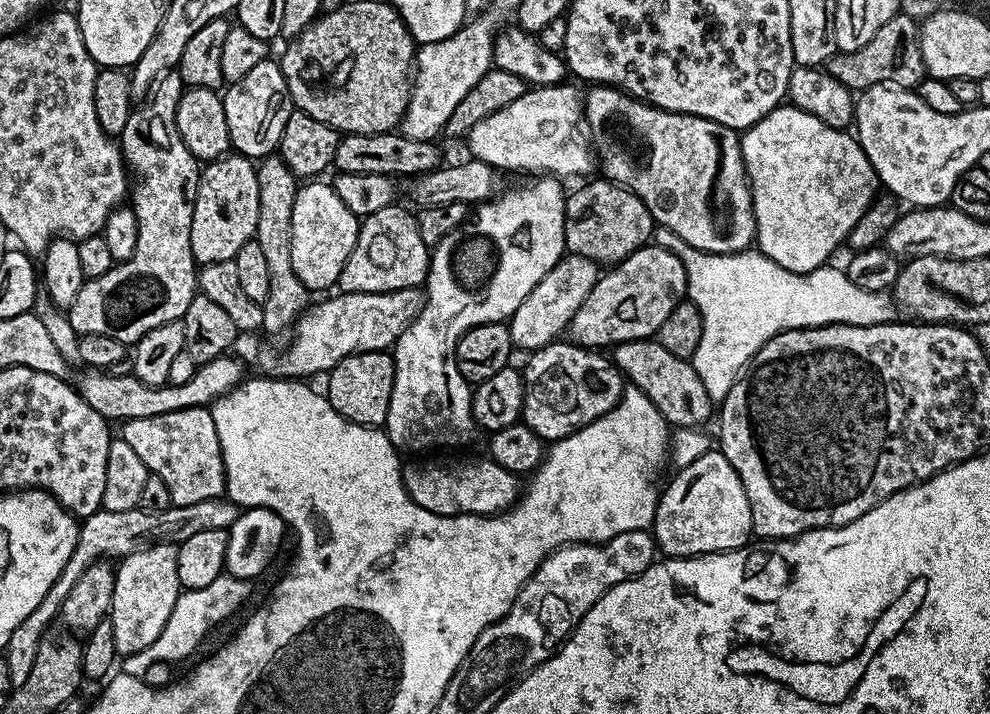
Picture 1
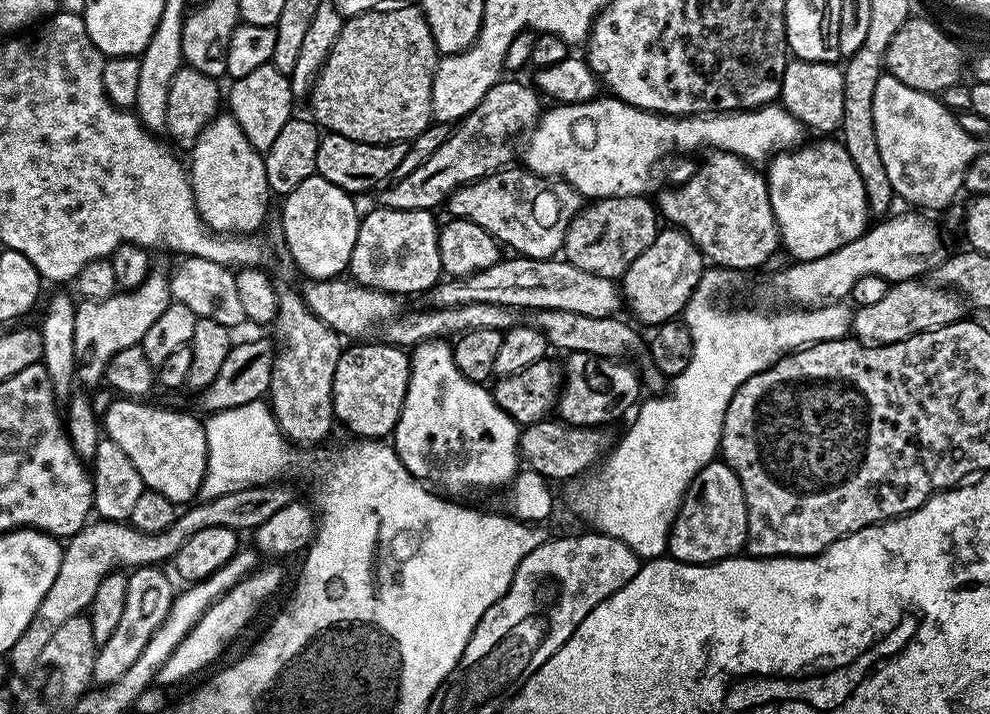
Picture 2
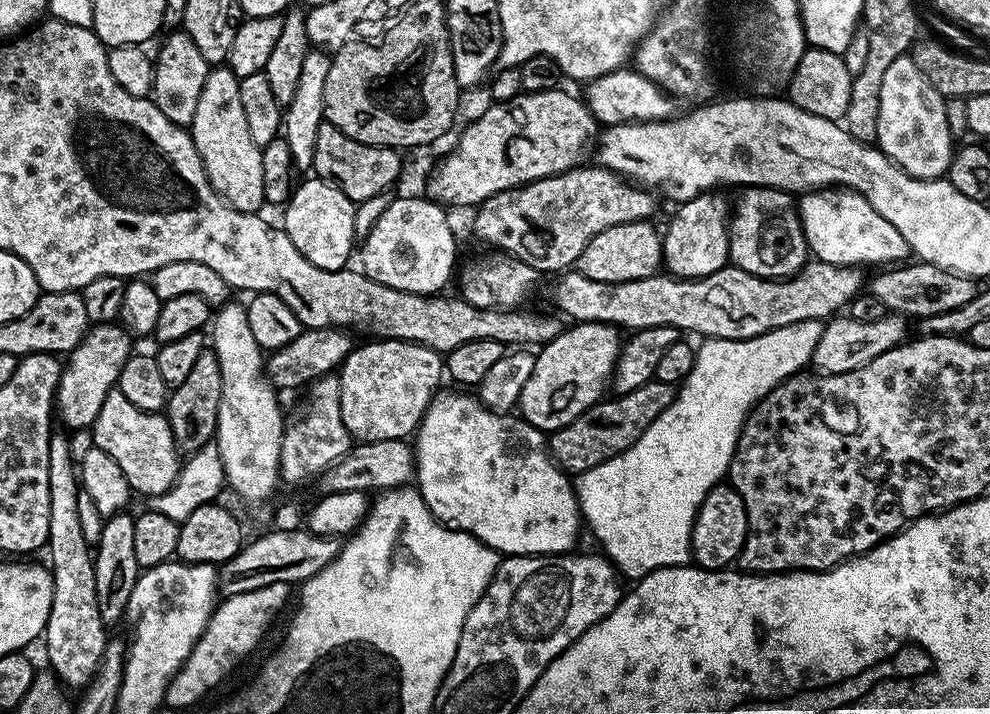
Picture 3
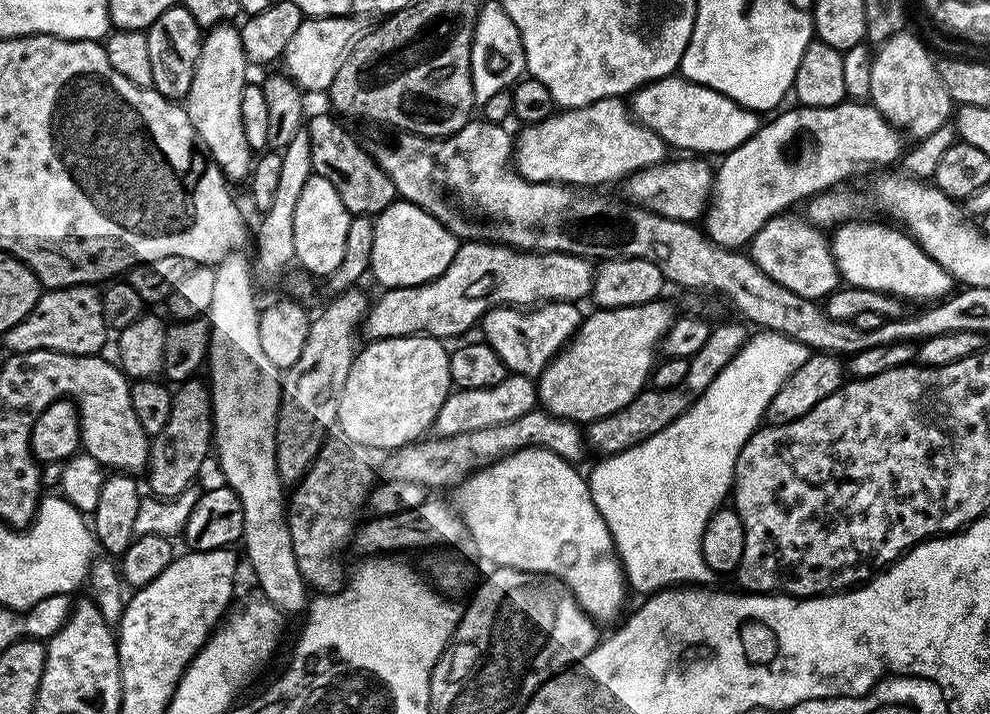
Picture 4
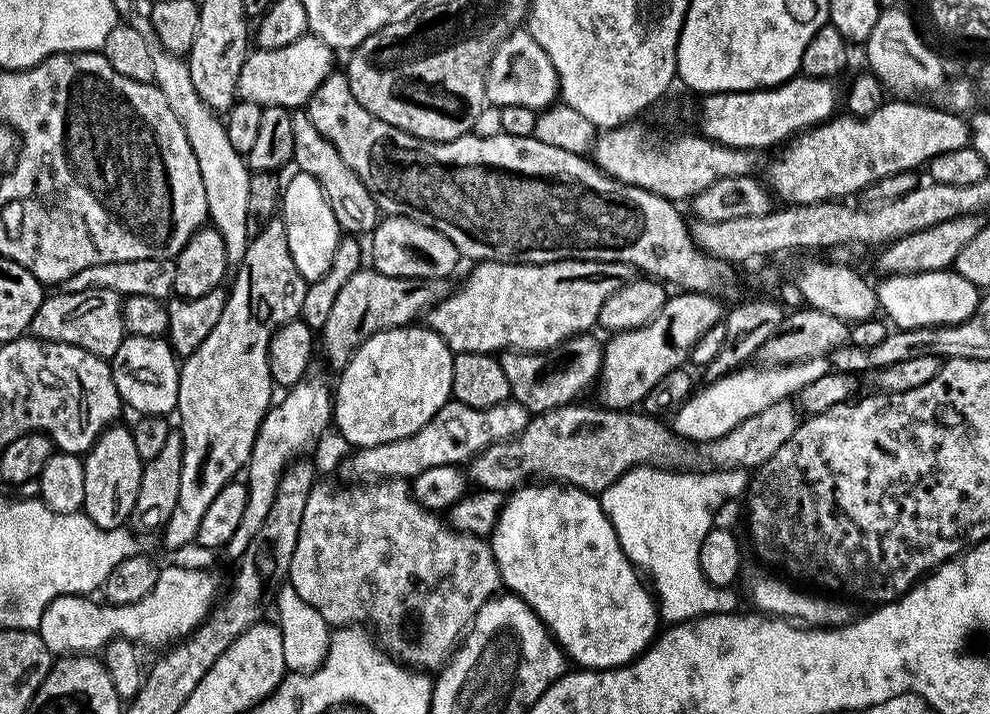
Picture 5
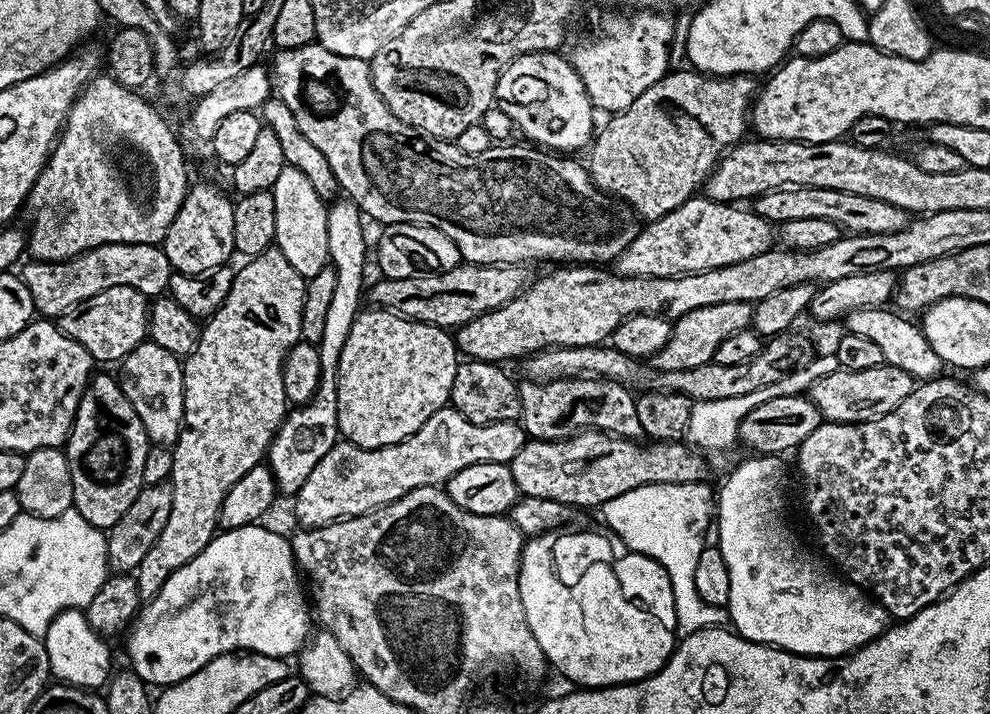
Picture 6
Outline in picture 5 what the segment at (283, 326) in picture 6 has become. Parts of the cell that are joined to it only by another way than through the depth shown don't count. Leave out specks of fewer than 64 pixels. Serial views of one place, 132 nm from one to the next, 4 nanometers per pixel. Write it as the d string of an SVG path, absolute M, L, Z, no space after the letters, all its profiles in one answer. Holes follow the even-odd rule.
M277 218L249 239L248 249L242 262L231 277L232 288L227 289L228 301L226 310L222 310L222 318L218 318L218 326L210 330L206 342L194 350L194 354L183 357L178 378L178 402L175 415L180 416L178 431L184 439L182 456L182 490L178 490L178 506L174 514L170 514L167 524L162 529L162 544L168 548L184 548L195 541L198 526L210 502L218 495L218 490L233 479L236 471L247 465L254 438L260 429L262 418L274 403L274 385L270 374L268 347L270 338L282 325L297 319L300 315L302 298L306 298L308 284L298 274L298 266L294 266L294 258L290 258L290 245L286 243L286 226Z

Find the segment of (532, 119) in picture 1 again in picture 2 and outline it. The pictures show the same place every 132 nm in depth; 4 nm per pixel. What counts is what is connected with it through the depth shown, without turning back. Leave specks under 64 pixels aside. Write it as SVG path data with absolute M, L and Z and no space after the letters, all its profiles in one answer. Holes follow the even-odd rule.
M611 94L601 95L599 98L591 100L590 102L582 102L581 104L556 104L552 109L545 111L541 115L539 123L532 129L530 135L526 140L526 147L522 152L522 160L526 165L528 171L537 172L539 176L551 176L564 180L575 191L579 192L581 197L591 198L592 200L605 200L611 196L643 196L649 190L648 187L652 184L652 171L656 168L656 163L659 160L664 160L667 156L672 156L675 152L696 152L699 148L703 150L719 150L722 152L729 152L734 154L740 160L745 162L757 162L756 160L764 160L763 162L771 161L772 157L793 148L799 148L805 143L806 129L804 125L798 122L798 118L794 118L786 109L779 103L773 102L764 108L753 108L750 112L717 112L707 116L662 116L658 112L647 112L641 108L630 106L626 102L616 99Z

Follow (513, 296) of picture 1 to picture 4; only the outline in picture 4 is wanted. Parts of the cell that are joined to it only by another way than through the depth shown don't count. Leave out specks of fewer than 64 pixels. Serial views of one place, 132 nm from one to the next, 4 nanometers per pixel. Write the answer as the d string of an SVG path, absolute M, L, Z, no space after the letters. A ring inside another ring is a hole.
M523 448L517 452L510 453L509 456L504 456L501 460L494 461L493 464L481 466L465 476L454 489L454 503L457 510L460 511L461 518L464 519L468 527L468 540L470 544L476 547L476 552L482 559L489 560L489 565L498 568L526 570L527 572L541 572L547 576L558 578L574 594L574 598L580 603L582 610L588 613L593 620L601 625L608 623L608 625L611 625L613 622L621 619L622 613L625 611L624 599L630 596L630 588L626 583L624 570L620 567L620 557L616 555L612 547L610 530L606 526L602 514L598 514L598 506L594 506L594 498L588 489L585 473L583 471L580 473L576 468L579 467L573 461L563 460L558 454L554 454L545 448Z

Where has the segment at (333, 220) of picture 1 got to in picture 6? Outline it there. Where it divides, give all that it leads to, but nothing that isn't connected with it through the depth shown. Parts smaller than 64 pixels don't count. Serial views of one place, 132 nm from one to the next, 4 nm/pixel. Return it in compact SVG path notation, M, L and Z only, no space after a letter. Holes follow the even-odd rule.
M285 166L270 191L274 194L274 244L282 250L282 254L286 254L286 262L290 262L290 266L294 266L294 270L298 270L298 274L305 278L329 267L326 238L329 205L318 194L318 190L310 186L309 180L299 170Z

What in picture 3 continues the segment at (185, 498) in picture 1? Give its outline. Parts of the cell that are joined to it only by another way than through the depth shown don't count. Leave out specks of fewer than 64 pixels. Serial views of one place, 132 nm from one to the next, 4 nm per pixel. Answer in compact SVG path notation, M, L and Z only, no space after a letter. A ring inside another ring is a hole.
M113 390L106 402L102 402L102 410L94 425L95 432L95 447L106 450L106 454L118 462L133 493L140 495L141 492L145 498L151 498L169 492L174 486L182 467L182 453L174 442L167 415L138 410L134 402L127 400L126 394Z

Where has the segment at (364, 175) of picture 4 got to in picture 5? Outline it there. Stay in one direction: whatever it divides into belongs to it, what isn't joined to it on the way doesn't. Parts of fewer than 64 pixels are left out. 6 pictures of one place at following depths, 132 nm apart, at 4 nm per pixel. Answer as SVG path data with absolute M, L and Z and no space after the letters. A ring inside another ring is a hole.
M296 110L292 112L292 121L294 122L294 154L292 159L295 167L299 171L310 174L318 186L326 194L330 202L330 210L334 210L334 218L338 218L338 226L341 233L357 238L367 237L376 229L376 225L382 219L380 207L376 204L374 194L366 190L366 182L346 166L342 154L334 150L334 146L318 130L314 130L314 122L310 122L307 111Z

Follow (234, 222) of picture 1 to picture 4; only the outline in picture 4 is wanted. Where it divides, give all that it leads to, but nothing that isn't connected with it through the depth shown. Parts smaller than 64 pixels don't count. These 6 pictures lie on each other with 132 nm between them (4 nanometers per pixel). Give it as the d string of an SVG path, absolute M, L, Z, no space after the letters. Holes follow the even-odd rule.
M231 23L218 24L203 33L198 66L194 70L194 82L190 82L186 107L190 122L200 135L200 143L232 182L247 181L254 163L252 147L246 142L246 133L242 131L242 90L250 83L248 71L250 65L242 50L239 27Z

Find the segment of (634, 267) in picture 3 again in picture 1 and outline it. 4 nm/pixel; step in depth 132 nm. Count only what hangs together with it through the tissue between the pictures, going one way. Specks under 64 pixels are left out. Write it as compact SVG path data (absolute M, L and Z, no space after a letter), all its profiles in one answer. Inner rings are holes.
M607 178L589 179L564 202L564 247L571 255L590 258L600 266L615 266L653 239L650 210L628 188Z

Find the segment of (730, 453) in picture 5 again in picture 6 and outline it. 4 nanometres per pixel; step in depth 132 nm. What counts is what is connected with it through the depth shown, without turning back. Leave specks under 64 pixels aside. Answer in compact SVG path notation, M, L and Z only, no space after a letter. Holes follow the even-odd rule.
M581 430L564 440L529 439L514 454L511 462L514 482L521 494L534 498L550 498L554 502L571 504L573 509L599 509L610 498L626 494L638 486L647 484L698 484L707 481L708 464L692 444L678 440L658 440L655 442L637 442L627 440L624 436L612 436L609 432L599 430Z

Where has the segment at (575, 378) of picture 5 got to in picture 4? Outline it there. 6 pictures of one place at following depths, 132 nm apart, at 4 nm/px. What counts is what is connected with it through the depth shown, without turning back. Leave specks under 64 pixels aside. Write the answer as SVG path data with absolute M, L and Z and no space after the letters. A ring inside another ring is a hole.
M554 300L531 310L521 310L516 306L490 308L480 320L478 328L484 331L483 343L489 344L494 354L502 358L509 373L539 378L545 366L580 329L582 312L576 308L579 307L570 300Z

